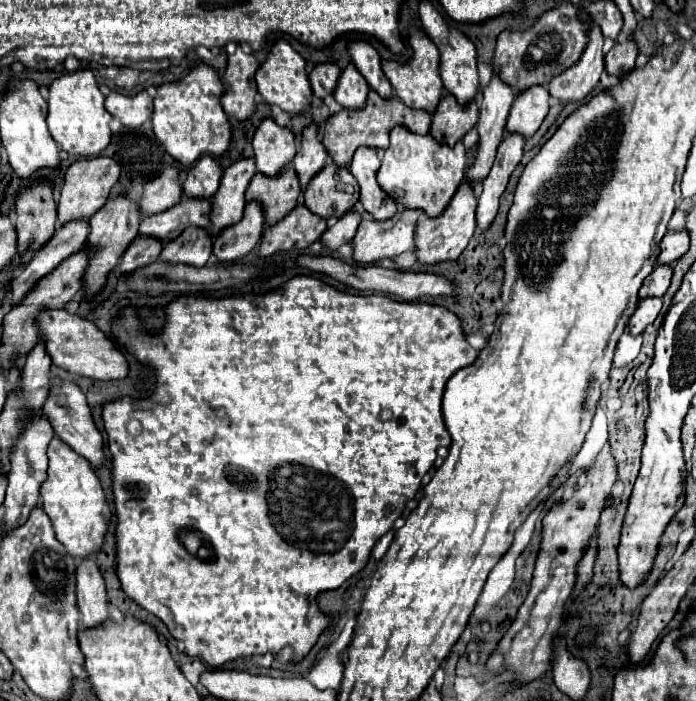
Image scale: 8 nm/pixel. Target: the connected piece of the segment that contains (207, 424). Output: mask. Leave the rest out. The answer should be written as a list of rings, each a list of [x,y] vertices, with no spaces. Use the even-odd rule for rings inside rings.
[[[296,276],[280,290],[280,294],[250,294],[220,300],[180,296],[166,306],[166,326],[158,338],[144,332],[134,308],[124,308],[112,326],[118,340],[148,364],[156,378],[152,394],[142,402],[122,398],[106,404],[102,412],[108,448],[114,458],[112,488],[118,516],[118,578],[124,592],[138,606],[160,618],[170,634],[178,642],[184,642],[188,656],[200,656],[212,668],[268,652],[276,656],[286,646],[294,650],[292,662],[300,662],[312,650],[318,636],[332,622],[318,608],[318,594],[340,588],[366,566],[376,540],[402,516],[406,502],[418,492],[422,476],[434,466],[436,450],[450,446],[452,440],[440,408],[444,386],[454,372],[474,364],[478,358],[478,350],[466,342],[458,316],[442,306],[396,302],[388,296],[362,296],[358,304],[312,276]]]

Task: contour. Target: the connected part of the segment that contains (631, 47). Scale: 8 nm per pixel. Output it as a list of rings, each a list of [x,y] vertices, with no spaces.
[[[626,40],[626,42],[616,42],[614,48],[606,54],[606,72],[610,76],[626,76],[638,58],[638,48],[634,40]]]

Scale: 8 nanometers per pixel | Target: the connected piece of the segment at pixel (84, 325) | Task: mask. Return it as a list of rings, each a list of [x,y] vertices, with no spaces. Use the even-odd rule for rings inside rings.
[[[44,310],[38,316],[38,328],[56,366],[94,380],[122,380],[128,376],[128,360],[94,322],[68,314],[66,310]]]

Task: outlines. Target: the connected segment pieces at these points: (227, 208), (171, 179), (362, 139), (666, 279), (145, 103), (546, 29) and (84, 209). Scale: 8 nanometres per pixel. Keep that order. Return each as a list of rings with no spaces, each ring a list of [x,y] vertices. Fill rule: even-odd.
[[[240,160],[236,164],[232,164],[230,168],[224,170],[222,174],[222,180],[220,180],[220,186],[218,186],[218,192],[212,196],[212,212],[210,212],[210,222],[212,226],[208,228],[208,234],[210,236],[218,236],[224,228],[236,224],[238,220],[242,220],[242,214],[244,214],[244,206],[246,206],[246,200],[244,200],[244,192],[254,176],[254,160]]]
[[[166,168],[158,178],[150,180],[144,186],[142,198],[138,202],[140,212],[144,214],[158,214],[168,210],[170,206],[182,200],[182,186],[178,182],[178,170]]]
[[[374,90],[368,94],[368,102],[362,110],[342,110],[340,114],[334,114],[326,120],[324,124],[324,134],[322,134],[322,144],[326,152],[332,156],[334,164],[338,168],[348,168],[350,160],[360,146],[370,146],[370,148],[388,148],[388,134],[394,126],[404,126],[414,134],[428,134],[432,116],[422,110],[412,110],[406,104],[402,104],[398,98],[394,100],[384,100],[380,98]]]
[[[654,266],[654,272],[650,272],[650,276],[644,280],[638,298],[650,298],[650,296],[664,296],[668,286],[670,286],[670,278],[672,278],[672,268],[670,266]]]
[[[112,90],[106,98],[106,110],[126,128],[140,128],[152,116],[154,106],[146,90],[140,90],[136,94],[122,94]]]
[[[554,8],[546,12],[526,34],[502,32],[492,58],[494,72],[514,90],[514,94],[538,84],[546,86],[554,76],[562,74],[566,68],[570,68],[570,64],[580,60],[588,44],[586,40],[580,40],[580,30],[580,18],[570,18],[566,8]]]
[[[96,156],[96,158],[84,158],[74,162],[66,172],[60,190],[60,202],[58,202],[60,226],[70,220],[90,220],[90,216],[94,216],[94,212],[98,212],[106,204],[108,194],[112,186],[118,182],[118,178],[120,178],[120,166],[112,158]]]

